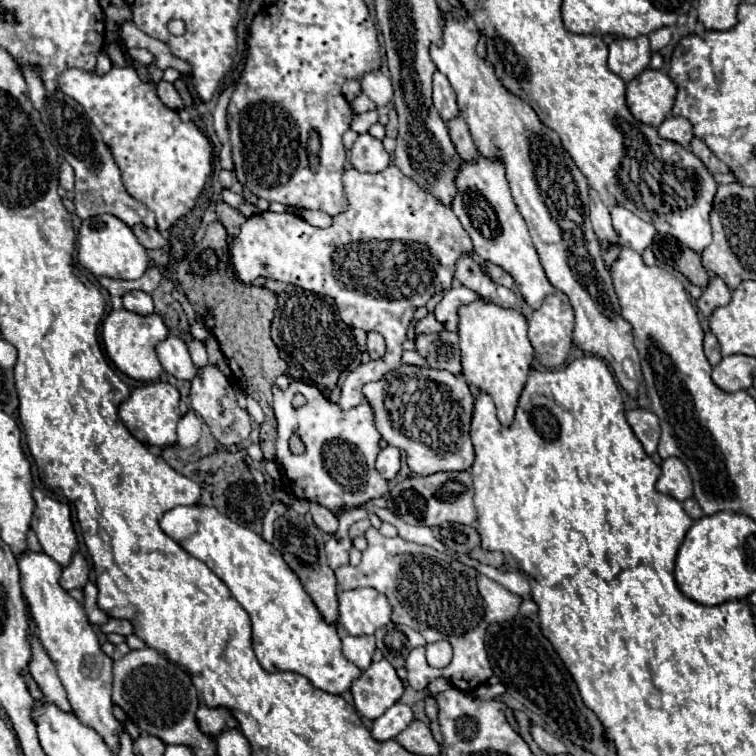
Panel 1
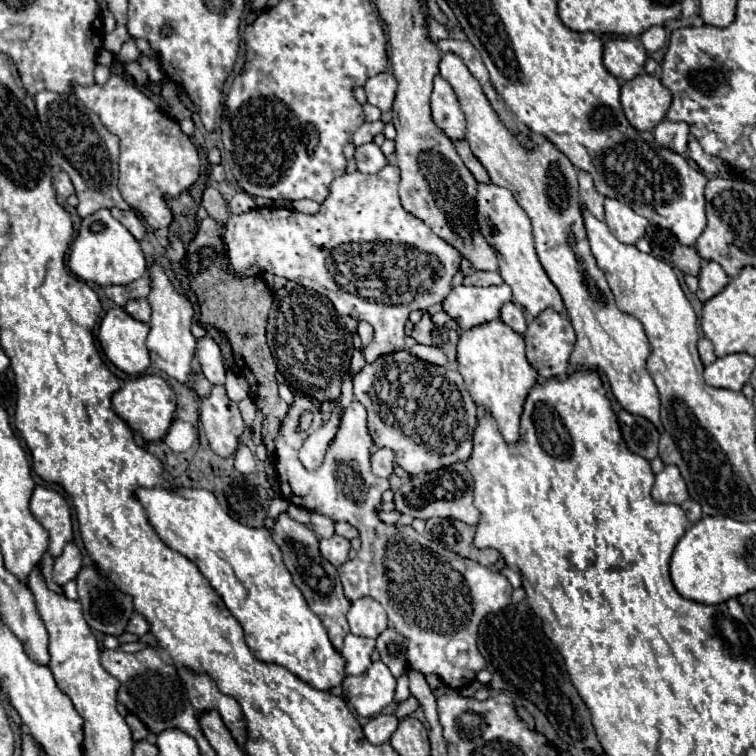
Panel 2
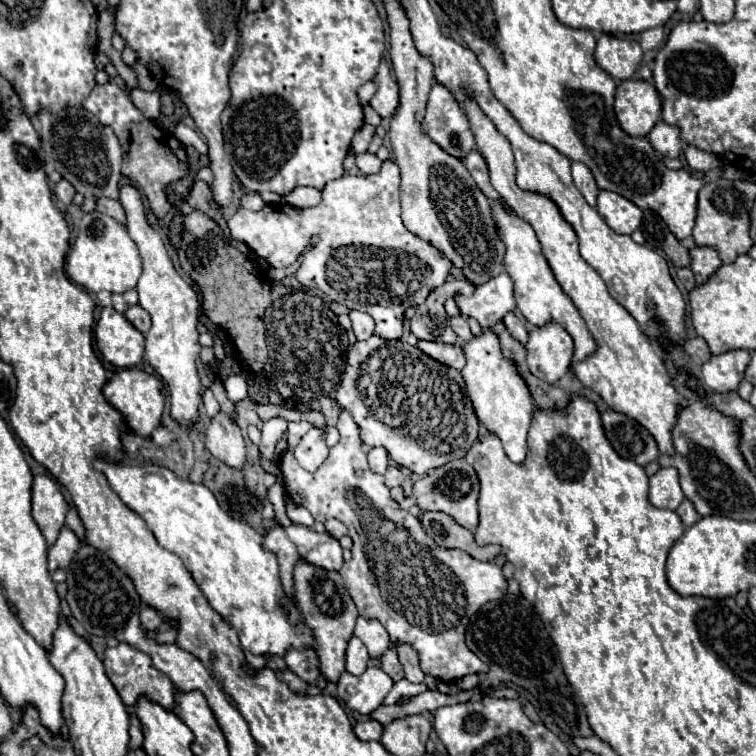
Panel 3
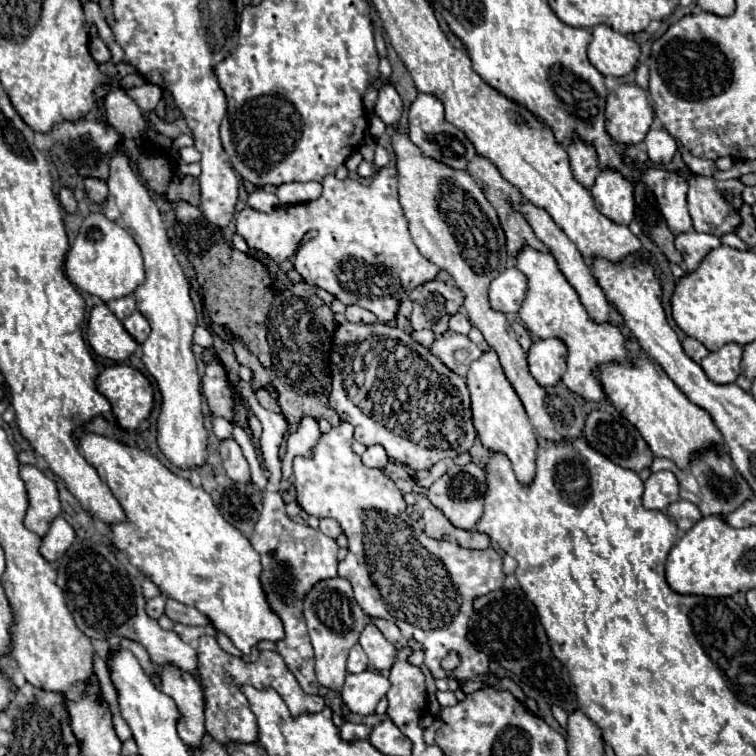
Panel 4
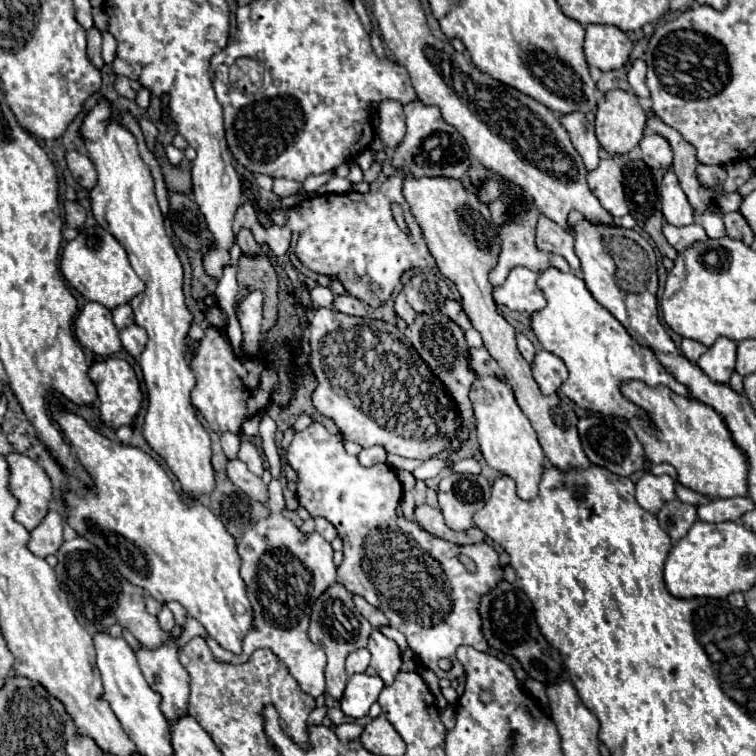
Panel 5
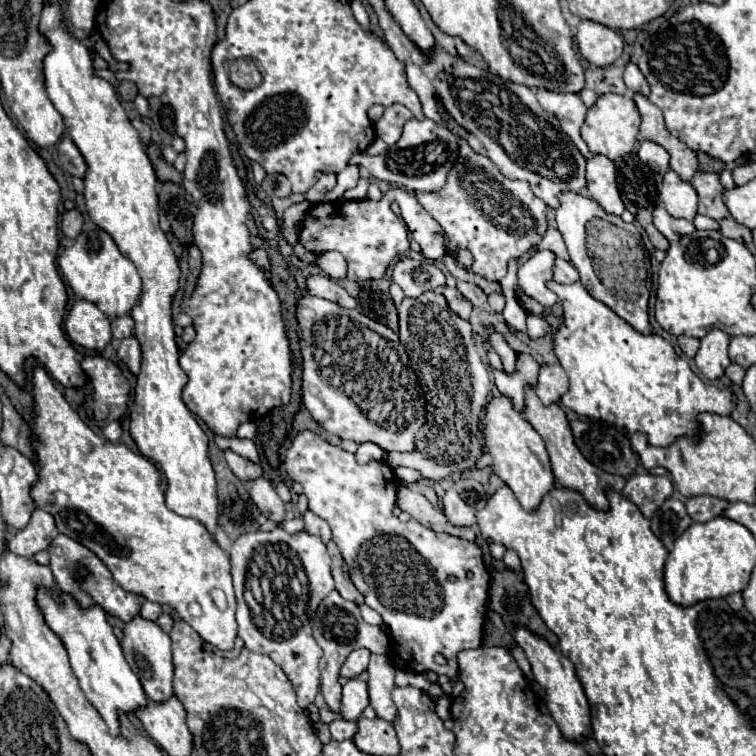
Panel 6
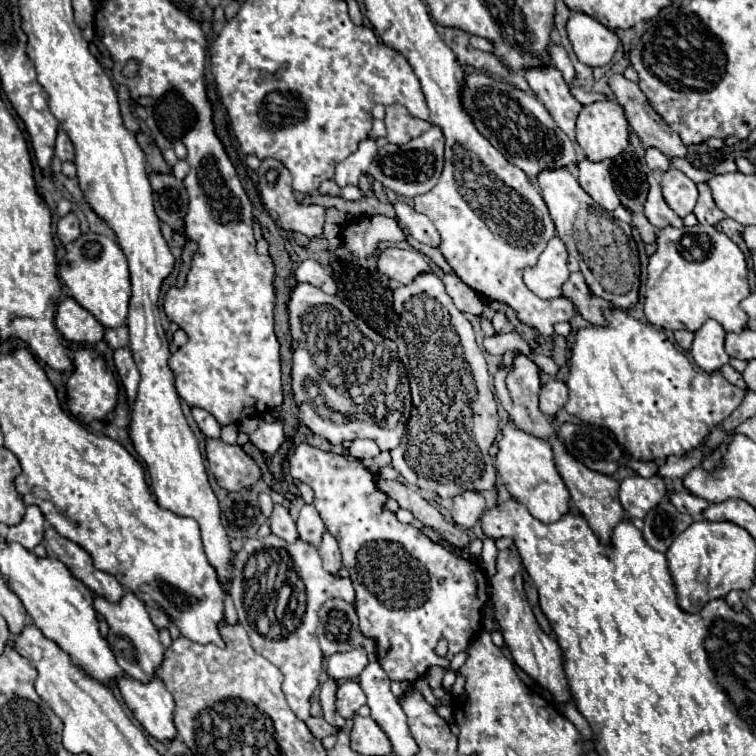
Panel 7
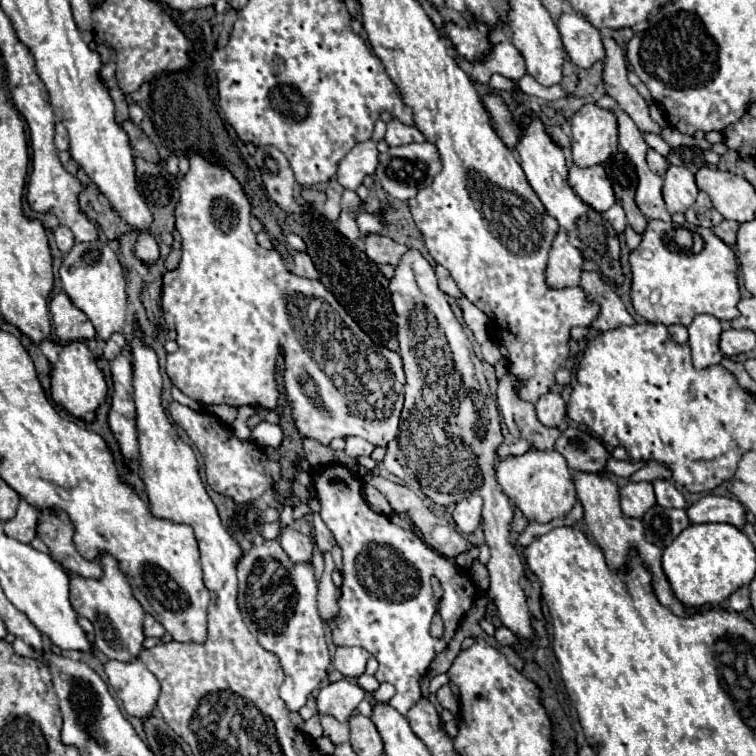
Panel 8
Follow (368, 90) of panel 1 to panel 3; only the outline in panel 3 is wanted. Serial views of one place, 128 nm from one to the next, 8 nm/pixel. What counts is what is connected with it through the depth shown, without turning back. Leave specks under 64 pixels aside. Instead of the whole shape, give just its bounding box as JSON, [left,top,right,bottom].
[370,60,398,118]

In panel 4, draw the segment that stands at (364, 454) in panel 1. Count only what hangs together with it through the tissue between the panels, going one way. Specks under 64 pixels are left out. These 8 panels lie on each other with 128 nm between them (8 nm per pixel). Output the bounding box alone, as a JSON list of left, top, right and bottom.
[294,422,502,682]

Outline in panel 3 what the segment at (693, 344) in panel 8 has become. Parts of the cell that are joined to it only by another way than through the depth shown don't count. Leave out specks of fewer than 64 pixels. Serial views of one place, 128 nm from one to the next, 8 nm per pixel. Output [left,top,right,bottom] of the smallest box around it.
[700,350,750,392]

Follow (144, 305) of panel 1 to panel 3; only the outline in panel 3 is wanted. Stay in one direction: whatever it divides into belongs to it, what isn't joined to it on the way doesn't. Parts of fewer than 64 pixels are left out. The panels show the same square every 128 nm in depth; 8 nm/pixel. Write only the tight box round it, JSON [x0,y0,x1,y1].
[124,306,150,334]

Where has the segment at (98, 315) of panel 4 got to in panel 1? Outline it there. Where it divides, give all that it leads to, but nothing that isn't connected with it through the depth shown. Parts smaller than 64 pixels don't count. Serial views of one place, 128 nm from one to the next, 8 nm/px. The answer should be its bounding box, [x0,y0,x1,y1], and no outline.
[102,310,168,382]

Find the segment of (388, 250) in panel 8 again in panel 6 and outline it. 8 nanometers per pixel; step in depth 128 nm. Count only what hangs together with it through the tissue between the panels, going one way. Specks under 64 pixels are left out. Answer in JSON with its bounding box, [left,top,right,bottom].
[392,254,446,296]

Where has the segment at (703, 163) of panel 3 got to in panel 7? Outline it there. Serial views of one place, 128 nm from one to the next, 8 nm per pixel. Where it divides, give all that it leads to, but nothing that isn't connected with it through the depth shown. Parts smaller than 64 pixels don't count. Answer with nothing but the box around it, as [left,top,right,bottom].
[694,182,724,226]

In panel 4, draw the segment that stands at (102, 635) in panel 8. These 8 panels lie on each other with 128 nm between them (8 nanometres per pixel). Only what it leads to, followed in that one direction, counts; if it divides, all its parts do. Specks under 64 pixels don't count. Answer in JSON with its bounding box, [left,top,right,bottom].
[158,664,204,746]

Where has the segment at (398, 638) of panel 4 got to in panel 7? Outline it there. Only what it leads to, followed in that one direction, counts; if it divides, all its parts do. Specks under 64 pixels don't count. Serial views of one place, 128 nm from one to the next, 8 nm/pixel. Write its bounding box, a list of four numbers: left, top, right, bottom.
[318,532,342,574]

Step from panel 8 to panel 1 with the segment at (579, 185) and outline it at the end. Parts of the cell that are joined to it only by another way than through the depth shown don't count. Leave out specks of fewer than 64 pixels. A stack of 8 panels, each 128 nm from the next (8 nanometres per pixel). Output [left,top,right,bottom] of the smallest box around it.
[610,206,656,252]

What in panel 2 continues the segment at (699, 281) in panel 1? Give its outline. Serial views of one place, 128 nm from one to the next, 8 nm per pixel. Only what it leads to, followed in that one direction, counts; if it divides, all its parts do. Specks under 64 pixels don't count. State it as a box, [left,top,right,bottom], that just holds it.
[670,244,700,276]

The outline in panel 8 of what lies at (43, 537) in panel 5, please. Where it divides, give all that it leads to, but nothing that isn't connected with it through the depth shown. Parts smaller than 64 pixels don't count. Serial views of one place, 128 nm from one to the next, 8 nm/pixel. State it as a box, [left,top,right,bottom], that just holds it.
[4,500,38,542]

